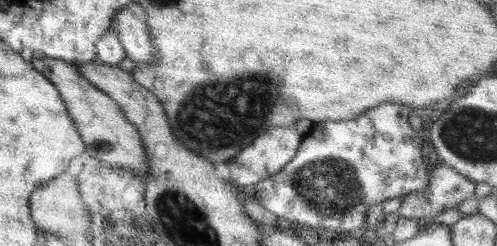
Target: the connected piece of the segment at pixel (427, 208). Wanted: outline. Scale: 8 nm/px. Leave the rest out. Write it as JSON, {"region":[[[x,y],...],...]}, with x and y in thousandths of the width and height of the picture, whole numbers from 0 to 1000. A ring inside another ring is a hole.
{"region":[[[881,663],[865,683],[863,707],[863,748],[859,748],[859,760],[849,780],[813,797],[815,809],[807,846],[789,890],[817,882],[819,890],[843,890],[849,907],[863,902],[883,878],[893,854],[920,841],[934,813],[944,809],[956,789],[958,744],[924,707],[909,675]]]}

